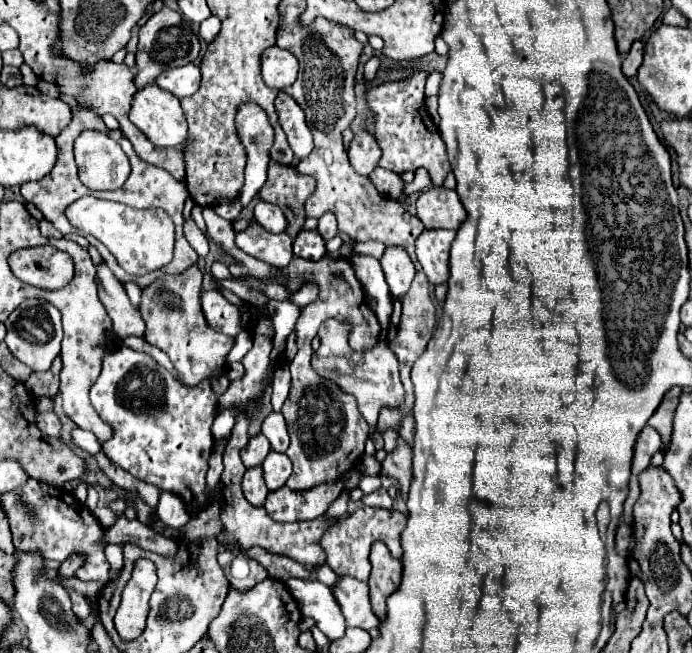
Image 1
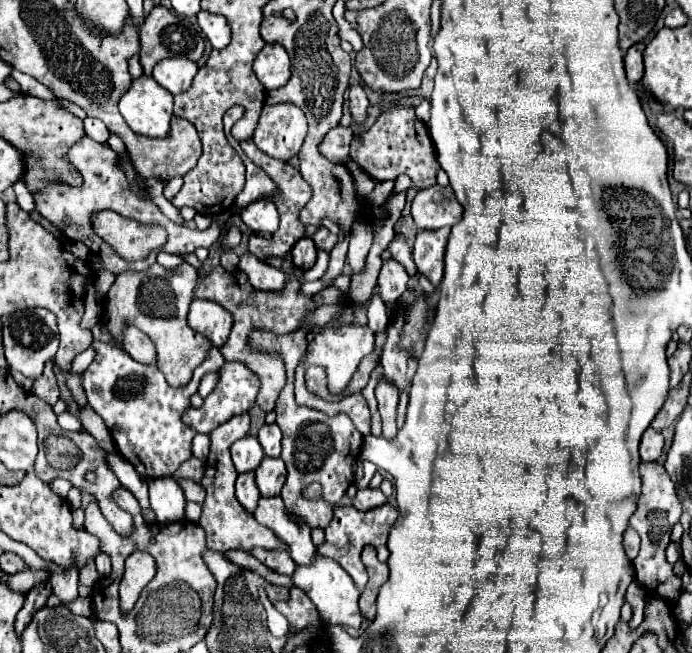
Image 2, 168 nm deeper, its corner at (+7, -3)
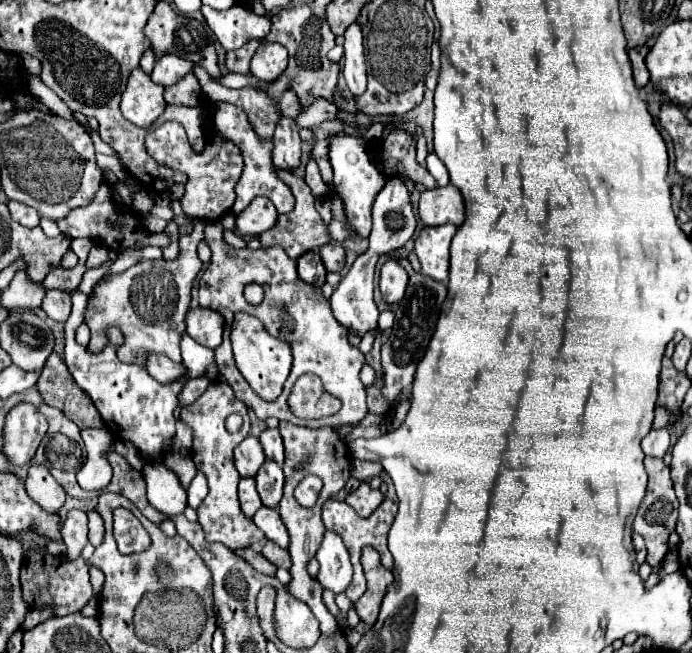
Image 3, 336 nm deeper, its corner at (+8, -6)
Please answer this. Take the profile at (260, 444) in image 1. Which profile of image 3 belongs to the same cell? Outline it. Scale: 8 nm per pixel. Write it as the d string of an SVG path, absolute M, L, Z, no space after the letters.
M248 435L236 449L234 449L234 461L240 477L254 477L262 463L266 461L266 455L262 451L262 445L258 437Z

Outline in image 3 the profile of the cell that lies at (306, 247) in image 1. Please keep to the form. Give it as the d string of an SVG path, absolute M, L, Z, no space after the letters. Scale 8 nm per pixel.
M308 253L298 259L298 275L304 279L304 283L312 283L316 287L322 287L326 281L326 267L318 253Z

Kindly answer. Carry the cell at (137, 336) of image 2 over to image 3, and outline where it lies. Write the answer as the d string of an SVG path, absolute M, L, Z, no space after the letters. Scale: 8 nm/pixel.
M148 355L148 359L146 359L146 369L148 369L148 373L156 379L156 381L160 381L160 383L164 383L164 385L168 385L168 383L174 383L176 379L184 379L186 377L186 367L182 365L182 363L172 363L168 357L164 357L164 355Z

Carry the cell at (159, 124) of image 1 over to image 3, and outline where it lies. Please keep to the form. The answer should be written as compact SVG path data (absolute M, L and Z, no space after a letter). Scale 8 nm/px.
M136 67L130 73L126 91L122 93L122 115L138 127L150 127L158 115L164 113L164 107L164 87L152 83L150 75Z

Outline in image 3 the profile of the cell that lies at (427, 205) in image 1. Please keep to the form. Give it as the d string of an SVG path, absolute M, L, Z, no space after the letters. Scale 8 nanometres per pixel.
M454 185L426 189L420 197L418 215L424 225L462 225L464 223L464 199Z

